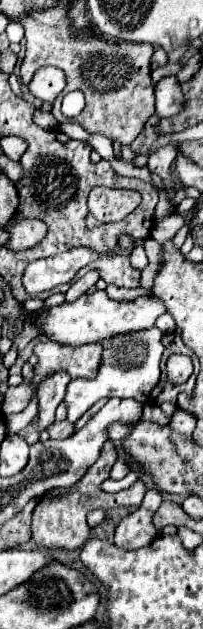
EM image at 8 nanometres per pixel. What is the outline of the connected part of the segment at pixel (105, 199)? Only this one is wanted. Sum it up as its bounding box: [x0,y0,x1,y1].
[88,187,140,221]

